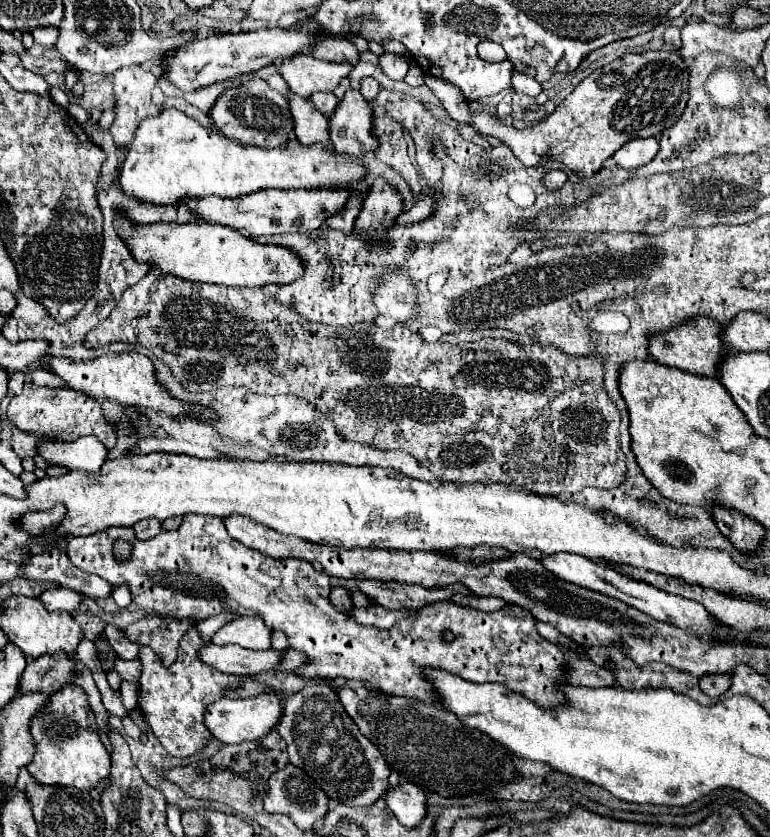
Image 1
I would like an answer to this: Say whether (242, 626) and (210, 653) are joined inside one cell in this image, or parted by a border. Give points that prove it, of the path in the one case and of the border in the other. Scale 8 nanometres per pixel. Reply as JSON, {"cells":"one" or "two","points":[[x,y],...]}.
{"cells":"two","points":[[211,641],[219,645],[237,644],[238,646],[255,651],[269,650],[272,647]]}

